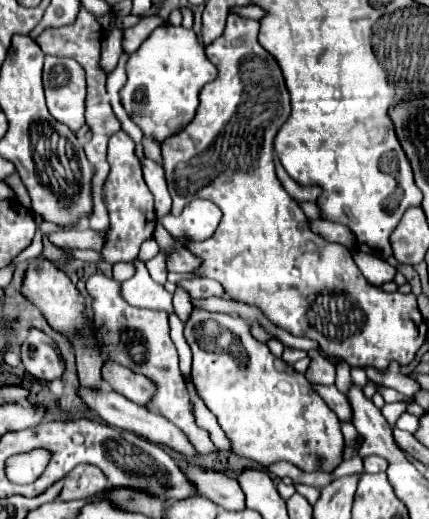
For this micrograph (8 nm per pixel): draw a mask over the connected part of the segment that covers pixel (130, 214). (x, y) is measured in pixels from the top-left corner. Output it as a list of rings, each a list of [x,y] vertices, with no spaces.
[[[120,130],[116,132],[108,142],[108,164],[110,174],[104,184],[104,200],[110,218],[110,226],[107,230],[108,242],[102,249],[102,260],[108,263],[130,262],[135,259],[140,250],[140,244],[152,236],[156,226],[156,214],[154,214],[154,198],[148,190],[140,160],[136,156],[136,144],[132,138]]]

